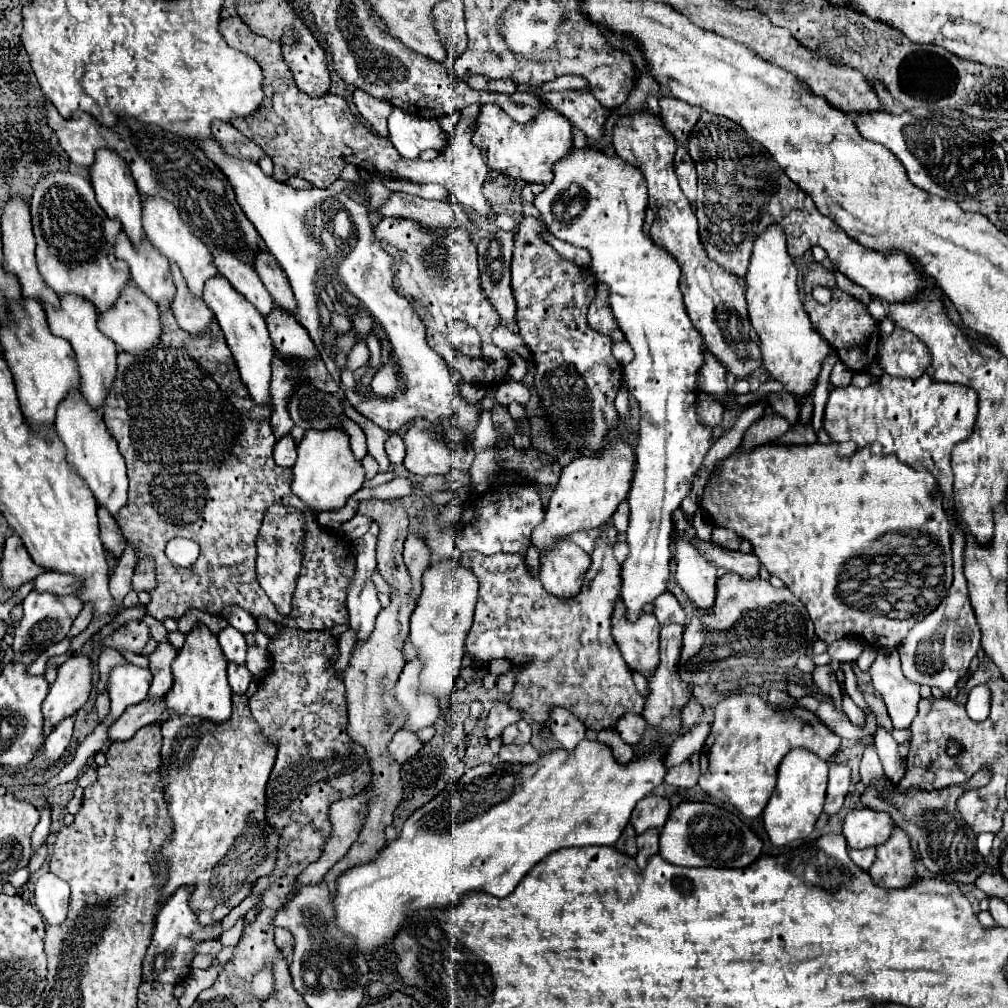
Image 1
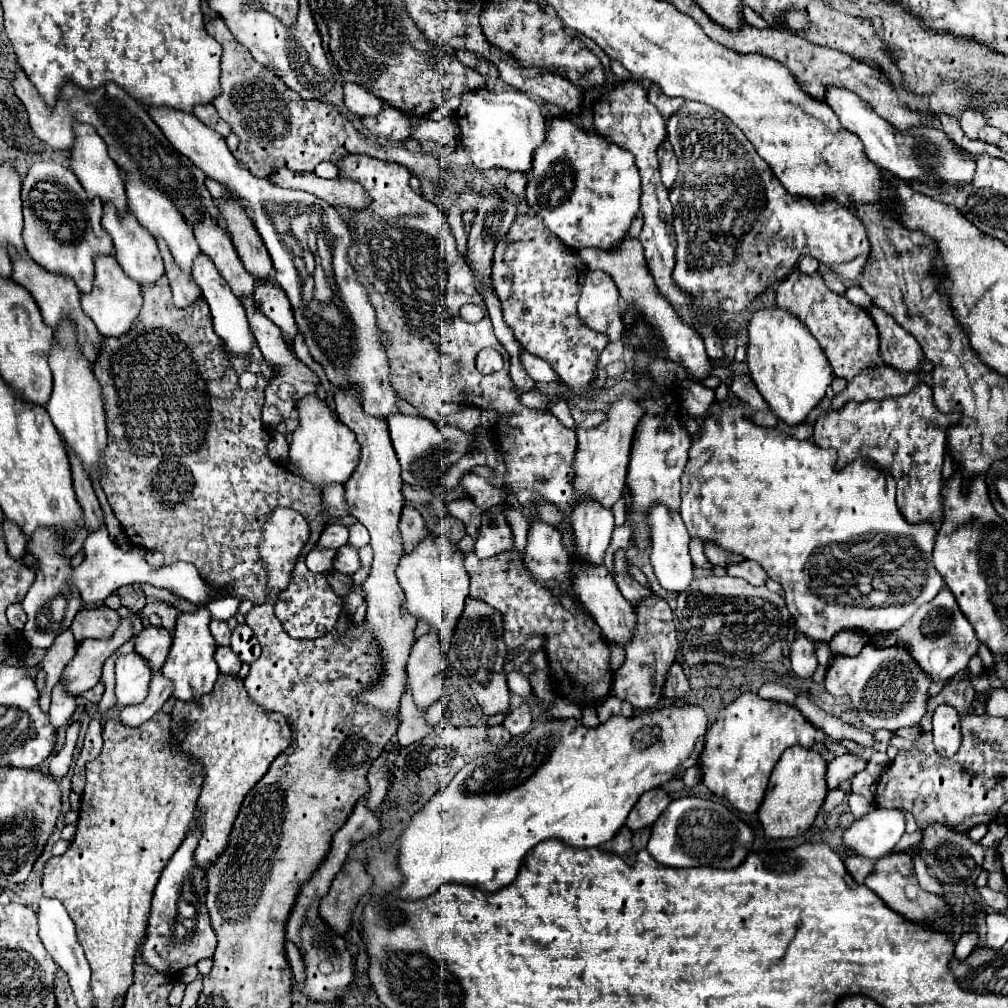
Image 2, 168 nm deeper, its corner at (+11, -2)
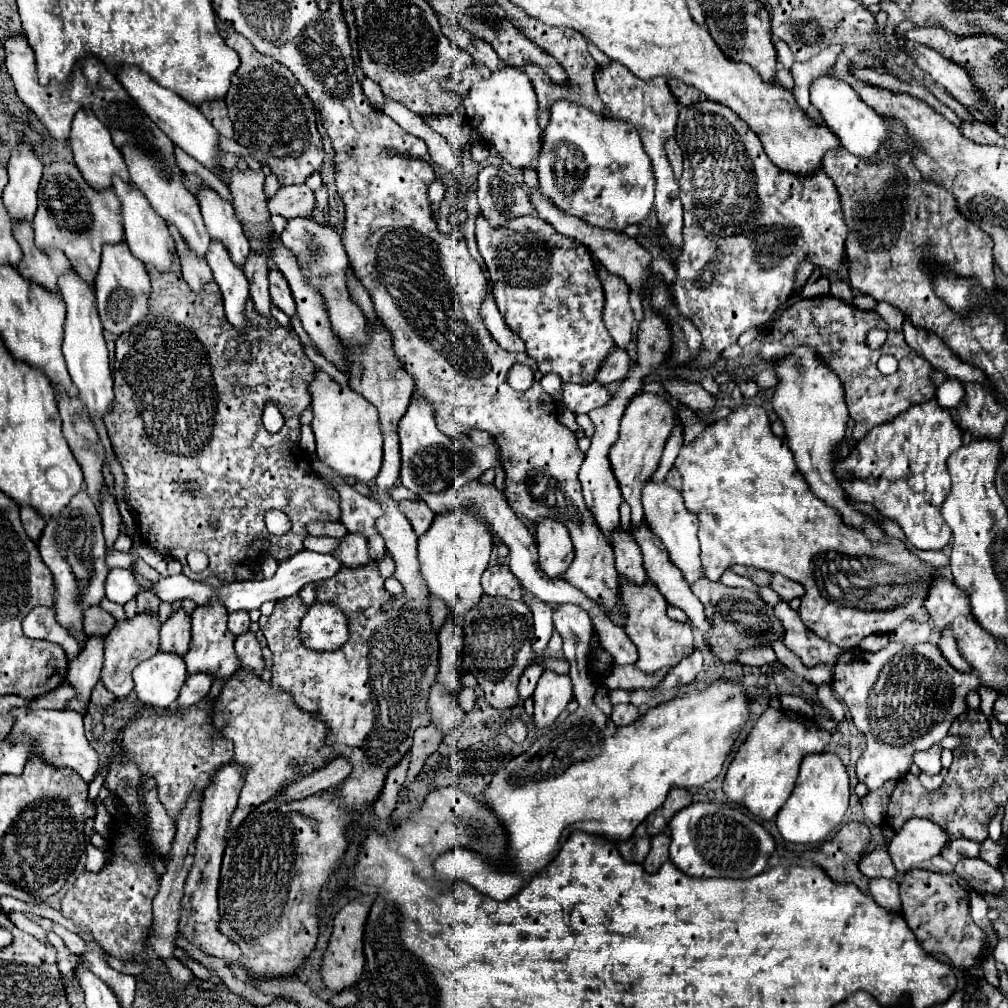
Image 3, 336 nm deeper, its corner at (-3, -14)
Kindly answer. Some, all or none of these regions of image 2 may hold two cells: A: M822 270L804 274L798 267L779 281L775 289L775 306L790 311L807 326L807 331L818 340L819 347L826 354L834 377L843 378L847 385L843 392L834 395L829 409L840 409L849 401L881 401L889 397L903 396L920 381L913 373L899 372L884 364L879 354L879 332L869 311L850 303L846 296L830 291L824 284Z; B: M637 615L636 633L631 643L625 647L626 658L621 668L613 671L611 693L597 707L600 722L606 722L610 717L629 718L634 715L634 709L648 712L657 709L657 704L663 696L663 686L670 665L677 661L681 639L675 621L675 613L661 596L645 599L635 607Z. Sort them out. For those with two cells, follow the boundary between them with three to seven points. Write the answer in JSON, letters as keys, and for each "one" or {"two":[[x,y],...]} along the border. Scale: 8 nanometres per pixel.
{"A":"one","B":{"two":[[610,693],[626,701],[633,709]]}}

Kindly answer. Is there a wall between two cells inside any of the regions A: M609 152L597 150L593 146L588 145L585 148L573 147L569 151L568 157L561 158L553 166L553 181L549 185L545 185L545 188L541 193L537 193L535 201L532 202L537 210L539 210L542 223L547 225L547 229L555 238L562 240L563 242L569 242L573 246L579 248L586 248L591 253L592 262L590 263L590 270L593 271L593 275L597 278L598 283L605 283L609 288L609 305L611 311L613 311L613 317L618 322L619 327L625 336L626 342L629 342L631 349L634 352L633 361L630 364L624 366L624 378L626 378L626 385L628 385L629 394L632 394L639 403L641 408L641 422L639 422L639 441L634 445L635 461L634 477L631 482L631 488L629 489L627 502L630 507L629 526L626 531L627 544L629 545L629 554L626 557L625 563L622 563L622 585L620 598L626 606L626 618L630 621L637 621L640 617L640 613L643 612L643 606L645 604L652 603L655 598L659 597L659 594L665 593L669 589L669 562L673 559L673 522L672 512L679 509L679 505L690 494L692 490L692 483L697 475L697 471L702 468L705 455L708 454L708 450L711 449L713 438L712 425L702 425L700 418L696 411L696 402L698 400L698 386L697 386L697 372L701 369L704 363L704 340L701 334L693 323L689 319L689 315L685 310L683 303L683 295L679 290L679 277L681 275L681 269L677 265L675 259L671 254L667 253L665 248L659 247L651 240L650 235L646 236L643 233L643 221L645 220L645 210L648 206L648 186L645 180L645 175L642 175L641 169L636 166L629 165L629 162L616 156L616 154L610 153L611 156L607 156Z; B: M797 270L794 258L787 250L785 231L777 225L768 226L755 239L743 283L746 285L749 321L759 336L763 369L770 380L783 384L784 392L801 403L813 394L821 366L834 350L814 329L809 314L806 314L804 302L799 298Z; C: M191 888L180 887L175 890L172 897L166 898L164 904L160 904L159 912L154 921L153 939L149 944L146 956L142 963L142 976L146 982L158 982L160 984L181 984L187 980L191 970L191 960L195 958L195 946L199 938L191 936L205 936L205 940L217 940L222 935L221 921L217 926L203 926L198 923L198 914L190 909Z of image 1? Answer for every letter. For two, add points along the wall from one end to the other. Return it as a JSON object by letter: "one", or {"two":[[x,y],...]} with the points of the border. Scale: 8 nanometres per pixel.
{"A":"one","B":"one","C":"one"}

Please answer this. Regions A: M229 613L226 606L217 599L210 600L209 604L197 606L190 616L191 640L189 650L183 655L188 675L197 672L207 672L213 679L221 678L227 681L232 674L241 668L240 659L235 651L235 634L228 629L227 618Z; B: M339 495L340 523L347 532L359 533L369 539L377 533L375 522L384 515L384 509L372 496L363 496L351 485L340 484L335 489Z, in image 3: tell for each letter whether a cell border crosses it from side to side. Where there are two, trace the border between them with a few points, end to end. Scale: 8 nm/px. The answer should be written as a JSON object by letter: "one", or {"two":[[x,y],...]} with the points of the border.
{"A":"one","B":"one"}

